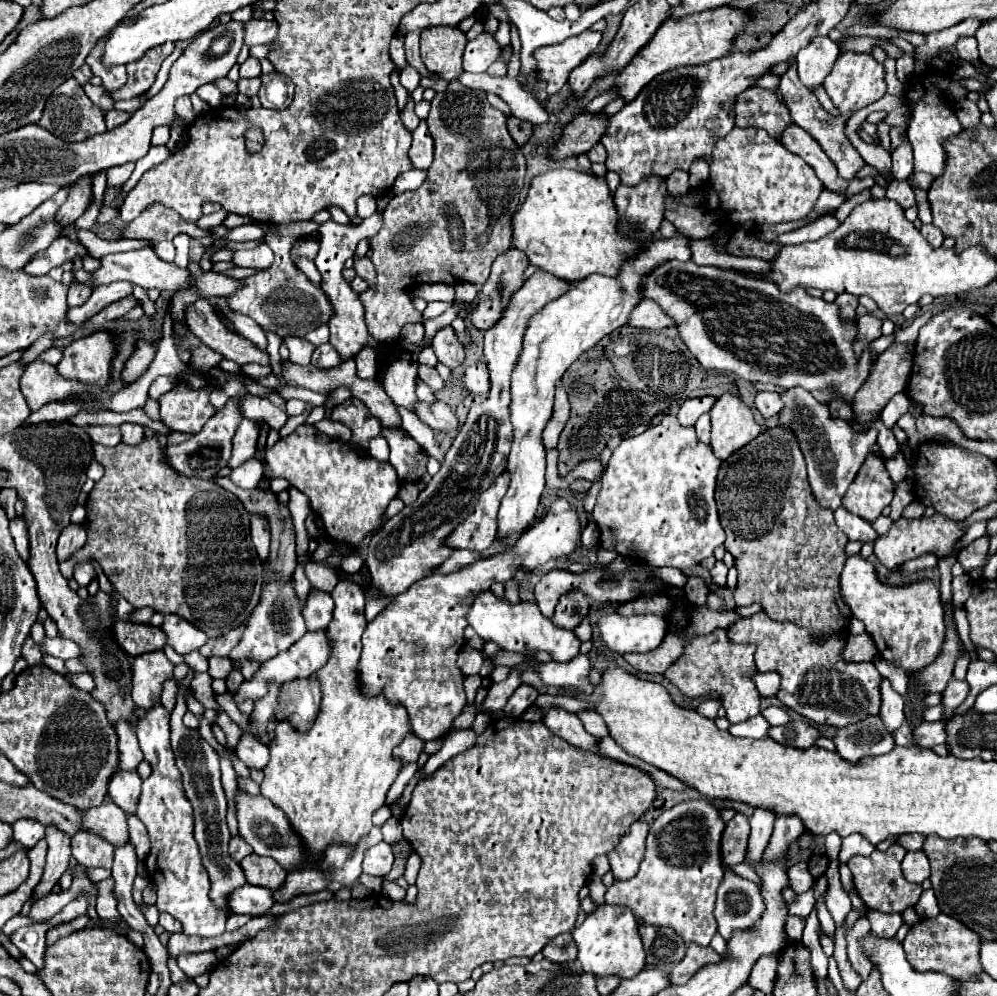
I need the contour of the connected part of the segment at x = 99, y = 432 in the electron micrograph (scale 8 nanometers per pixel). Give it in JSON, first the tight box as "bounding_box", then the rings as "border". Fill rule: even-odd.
{"bounding_box":[85,427,121,447],"border":[[[85,427],[85,431],[93,443],[101,443],[107,447],[115,447],[121,443],[121,429],[119,427]]]}

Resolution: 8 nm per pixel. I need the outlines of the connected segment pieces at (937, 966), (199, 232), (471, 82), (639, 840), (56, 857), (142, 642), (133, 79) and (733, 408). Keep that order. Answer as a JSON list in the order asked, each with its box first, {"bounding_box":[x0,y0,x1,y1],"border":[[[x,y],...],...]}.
[{"bounding_box":[903,913,981,979],"border":[[[939,913],[935,919],[923,919],[921,923],[913,925],[911,931],[907,933],[903,941],[903,949],[907,955],[907,961],[915,971],[935,971],[935,973],[945,973],[955,979],[969,979],[977,973],[981,973],[979,967],[979,935],[965,927],[961,921]]]},{"bounding_box":[121,203,205,245],"border":[[[153,203],[147,207],[147,211],[143,211],[143,215],[121,229],[123,239],[147,239],[151,245],[163,239],[173,239],[179,233],[187,233],[189,237],[205,237],[203,229],[199,229],[195,223],[187,223],[161,203]]]},{"bounding_box":[459,73,547,125],"border":[[[463,73],[459,77],[459,83],[463,83],[469,89],[481,89],[499,95],[511,107],[511,113],[519,119],[527,119],[533,125],[547,121],[547,113],[537,103],[537,99],[531,97],[531,93],[525,91],[513,77],[507,75],[491,77],[487,73]]]},{"bounding_box":[609,821,649,881],"border":[[[635,821],[631,831],[621,839],[619,847],[609,853],[611,873],[619,881],[633,879],[639,871],[639,863],[645,857],[645,839],[647,839],[649,825],[645,821]]]},{"bounding_box":[33,827,71,901],"border":[[[47,827],[47,835],[45,835],[47,843],[49,843],[49,851],[47,851],[47,863],[45,863],[45,871],[41,881],[37,883],[35,891],[33,891],[33,901],[49,895],[53,891],[53,887],[57,885],[57,881],[61,879],[61,875],[69,869],[69,857],[71,857],[71,837],[63,835],[61,831],[55,831],[55,827]]]},{"bounding_box":[111,619,167,657],"border":[[[115,619],[111,629],[113,629],[113,639],[121,647],[121,651],[131,657],[163,649],[167,643],[167,637],[159,627]]]},{"bounding_box":[107,43,175,101],"border":[[[165,43],[159,47],[153,47],[151,51],[147,51],[147,55],[143,55],[143,59],[137,59],[135,63],[127,63],[127,83],[117,89],[117,91],[107,91],[111,95],[113,101],[119,99],[133,99],[137,95],[143,95],[145,91],[149,91],[149,87],[153,85],[157,71],[163,63],[163,59],[167,59],[173,53],[175,45],[173,43]]]},{"bounding_box":[709,393,763,459],"border":[[[723,393],[709,415],[711,449],[719,459],[727,459],[763,431],[763,427],[755,421],[753,411],[733,393]]]}]

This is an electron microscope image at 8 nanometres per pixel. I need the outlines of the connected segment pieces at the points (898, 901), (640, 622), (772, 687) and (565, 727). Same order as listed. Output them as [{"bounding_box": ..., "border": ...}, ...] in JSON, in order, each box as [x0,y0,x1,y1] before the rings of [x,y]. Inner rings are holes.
[{"bounding_box":[849,845,921,913],"border":[[[891,845],[883,855],[871,855],[871,857],[851,857],[849,859],[849,869],[853,873],[853,883],[855,891],[859,891],[861,899],[867,903],[869,909],[881,911],[881,913],[903,913],[905,909],[913,907],[919,901],[921,895],[921,885],[909,883],[903,873],[901,873],[901,861],[905,857],[905,851],[901,845]]]},{"bounding_box":[599,613,669,655],"border":[[[617,613],[605,615],[599,621],[599,633],[605,645],[619,655],[647,653],[659,645],[669,629],[667,617],[661,615],[633,615],[621,617]],[[611,627],[611,647],[609,647]]]},{"bounding_box":[753,673,779,697],"border":[[[757,673],[753,675],[753,683],[757,685],[757,691],[761,691],[761,697],[773,697],[775,691],[779,691],[779,675],[775,673]]]},{"bounding_box":[543,707,599,755],"border":[[[553,707],[553,709],[549,709],[545,713],[543,723],[551,731],[555,731],[555,735],[565,739],[569,745],[573,745],[573,747],[577,747],[581,751],[589,751],[589,753],[599,755],[599,739],[585,731],[585,727],[583,727],[583,723],[579,721],[577,715],[569,713],[565,709]]]}]

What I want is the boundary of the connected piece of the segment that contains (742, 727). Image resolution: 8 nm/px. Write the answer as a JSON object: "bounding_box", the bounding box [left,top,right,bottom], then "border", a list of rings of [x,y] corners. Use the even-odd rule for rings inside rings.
{"bounding_box":[727,715,769,739],"border":[[[755,715],[743,723],[737,723],[737,725],[731,725],[727,731],[731,735],[737,735],[737,737],[753,737],[753,739],[763,739],[767,737],[767,729],[769,729],[769,723],[765,721],[763,715]]]}

